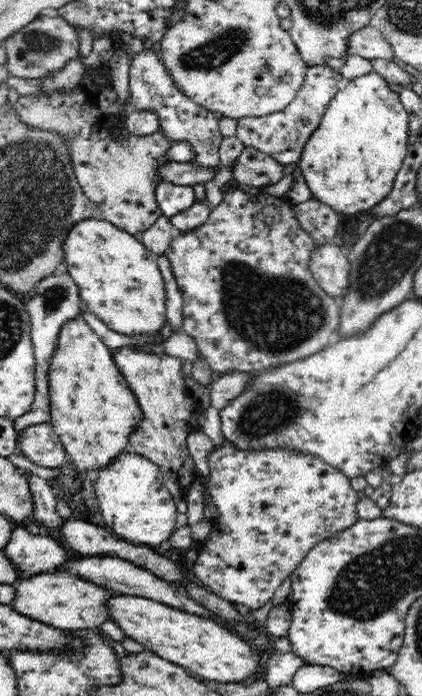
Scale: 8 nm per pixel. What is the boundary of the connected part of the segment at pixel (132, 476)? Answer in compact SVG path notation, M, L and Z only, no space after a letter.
M124 452L109 466L98 469L94 490L99 508L97 521L122 540L158 550L181 520L175 499L161 479L160 467L142 455Z

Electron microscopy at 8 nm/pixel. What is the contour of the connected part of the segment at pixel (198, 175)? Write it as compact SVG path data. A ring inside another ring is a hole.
M171 161L160 168L162 181L170 182L174 185L194 187L196 184L205 184L214 178L216 168L204 168L203 166L194 166L191 162Z

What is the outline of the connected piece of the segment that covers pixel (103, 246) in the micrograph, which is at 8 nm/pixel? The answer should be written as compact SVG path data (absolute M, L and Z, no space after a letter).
M94 217L88 220L82 220L82 222L78 222L74 228L70 229L69 234L66 235L64 250L63 262L66 264L69 275L73 277L73 281L78 285L79 295L84 303L84 309L96 315L96 317L98 317L98 319L100 319L106 326L108 326L109 329L115 330L120 334L134 336L139 334L152 334L160 332L160 329L167 321L165 284L158 263L160 256L150 252L150 250L148 250L148 248L146 248L146 246L133 234L117 228L114 226L114 224L107 222L106 220L98 220Z

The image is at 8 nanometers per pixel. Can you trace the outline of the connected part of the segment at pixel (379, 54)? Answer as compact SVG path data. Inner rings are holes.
M368 25L362 30L356 30L350 34L348 38L348 54L356 54L356 56L362 56L369 61L375 58L383 58L389 61L393 61L395 54L394 49L390 46L390 43L382 33L374 26Z

